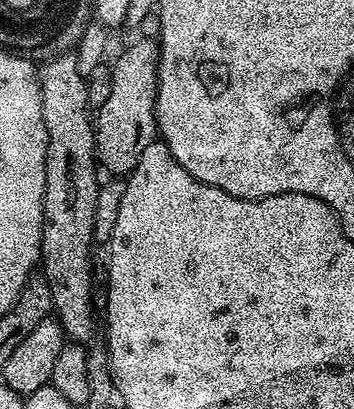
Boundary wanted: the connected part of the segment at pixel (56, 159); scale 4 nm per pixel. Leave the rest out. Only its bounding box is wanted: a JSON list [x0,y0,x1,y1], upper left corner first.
[39,54,100,342]

